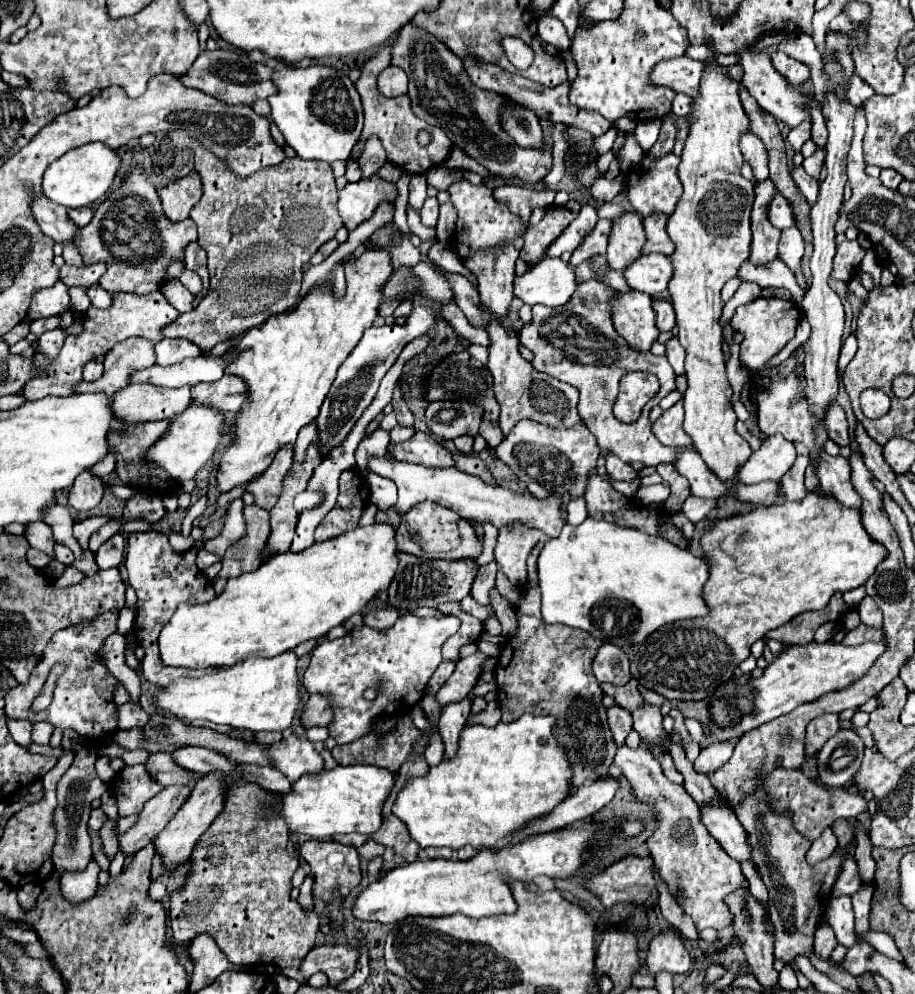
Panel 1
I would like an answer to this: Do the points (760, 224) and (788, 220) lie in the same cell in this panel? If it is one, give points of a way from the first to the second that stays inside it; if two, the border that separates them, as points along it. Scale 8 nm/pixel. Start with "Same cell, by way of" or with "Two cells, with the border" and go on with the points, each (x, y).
Two cells, with the border (777, 192), (769, 202), (769, 208), (767, 208), (766, 213), (770, 223), (775, 228), (781, 230)

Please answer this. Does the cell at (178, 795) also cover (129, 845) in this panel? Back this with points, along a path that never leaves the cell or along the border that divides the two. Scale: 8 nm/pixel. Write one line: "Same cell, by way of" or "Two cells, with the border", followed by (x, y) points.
Same cell, by way of (155, 816)

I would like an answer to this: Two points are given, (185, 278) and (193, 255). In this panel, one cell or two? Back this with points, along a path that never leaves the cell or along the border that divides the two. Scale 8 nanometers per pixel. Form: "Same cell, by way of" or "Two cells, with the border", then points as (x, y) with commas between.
Two cells, with the border (185, 269), (189, 269), (196, 272), (202, 280), (202, 291), (200, 291), (200, 293), (198, 293), (198, 295), (195, 296)

